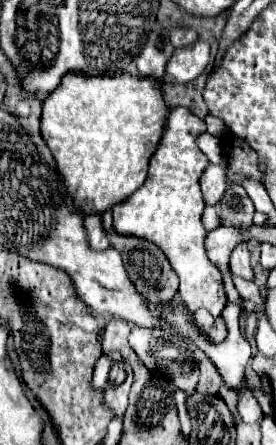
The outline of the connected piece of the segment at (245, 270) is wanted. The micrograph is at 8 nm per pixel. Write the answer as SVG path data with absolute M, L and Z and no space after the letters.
M240 243L232 255L230 255L230 269L234 275L246 279L246 281L252 281L254 279L254 271L252 271L252 265L250 265L250 253L248 253L248 247L246 243Z

